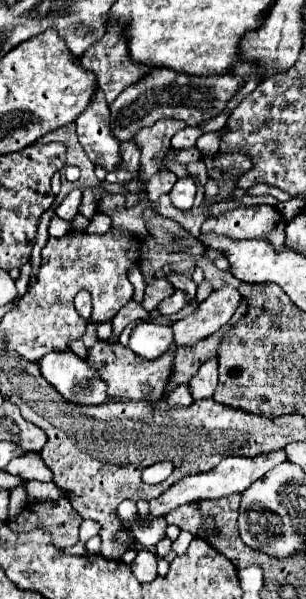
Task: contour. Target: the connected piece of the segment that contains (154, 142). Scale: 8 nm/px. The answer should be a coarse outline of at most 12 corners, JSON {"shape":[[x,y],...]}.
{"shape":[[166,118],[140,130],[142,178],[159,172],[156,160],[170,148],[170,138],[186,128]]}

